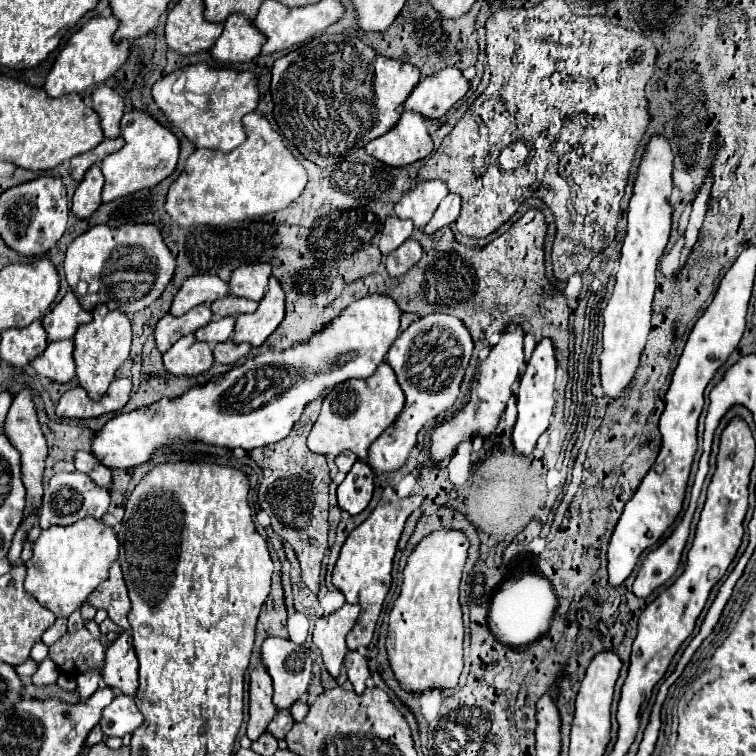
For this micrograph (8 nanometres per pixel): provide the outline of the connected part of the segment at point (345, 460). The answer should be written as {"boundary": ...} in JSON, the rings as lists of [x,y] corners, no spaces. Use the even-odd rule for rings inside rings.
{"boundary":[[[343,452],[343,454],[339,454],[339,456],[335,458],[337,470],[339,470],[339,472],[349,472],[351,466],[355,464],[355,460],[357,460],[357,456],[353,456],[353,452]]]}

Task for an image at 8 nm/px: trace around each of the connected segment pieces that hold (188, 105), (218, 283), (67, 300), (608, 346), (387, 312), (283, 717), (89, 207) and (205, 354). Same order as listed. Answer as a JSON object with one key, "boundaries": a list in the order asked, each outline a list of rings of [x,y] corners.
{"boundaries":[[[[195,64],[171,74],[165,74],[153,86],[153,98],[167,118],[197,146],[221,152],[231,152],[245,138],[241,118],[253,112],[259,104],[257,78],[253,72],[239,72],[233,68],[211,68]]],[[[211,274],[191,276],[179,288],[169,312],[173,316],[181,316],[199,304],[211,304],[213,300],[227,294],[229,294],[229,282],[221,280],[219,276],[211,276]]],[[[67,292],[59,304],[55,304],[49,314],[43,318],[43,328],[47,330],[49,340],[73,338],[75,330],[81,324],[87,324],[91,314],[85,312],[73,292]]],[[[653,136],[643,160],[639,164],[633,198],[627,212],[627,234],[621,246],[617,282],[613,294],[603,310],[603,352],[599,356],[601,364],[601,386],[605,396],[615,402],[621,392],[629,386],[639,366],[639,356],[643,352],[647,334],[651,330],[651,302],[655,294],[655,272],[659,258],[669,240],[671,232],[671,192],[673,192],[673,152],[669,152],[669,142],[663,136]]],[[[373,294],[365,296],[361,300],[351,302],[335,320],[331,320],[321,332],[313,336],[307,344],[291,346],[285,352],[273,352],[267,350],[263,354],[257,354],[255,358],[247,360],[241,366],[231,368],[227,374],[217,376],[209,380],[205,386],[195,386],[187,390],[177,400],[161,398],[157,404],[139,408],[129,414],[117,414],[111,418],[99,432],[95,432],[91,440],[91,454],[101,460],[103,466],[115,470],[123,468],[135,468],[149,460],[149,456],[155,450],[163,450],[169,442],[205,442],[211,446],[221,448],[243,448],[253,450],[259,446],[275,444],[289,436],[295,422],[301,418],[305,406],[317,398],[321,398],[323,390],[329,390],[345,380],[351,378],[369,378],[373,376],[375,368],[385,360],[385,354],[393,340],[399,336],[399,318],[401,310],[397,308],[395,300],[389,296]]],[[[279,710],[277,716],[273,718],[273,722],[267,726],[267,732],[271,736],[275,736],[277,740],[285,738],[285,734],[289,732],[289,728],[293,726],[293,718],[291,718],[291,712],[289,710]]],[[[93,164],[93,168],[89,168],[89,172],[79,182],[73,194],[71,212],[77,218],[89,218],[101,206],[101,190],[103,190],[101,164]]],[[[187,334],[163,354],[163,362],[165,368],[175,376],[197,376],[211,368],[213,348],[207,342],[195,340],[193,334]]]]}

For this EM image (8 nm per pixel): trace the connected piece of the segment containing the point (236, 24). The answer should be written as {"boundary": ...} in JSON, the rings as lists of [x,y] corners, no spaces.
{"boundary":[[[231,14],[223,24],[223,34],[211,48],[215,60],[225,64],[251,62],[265,44],[265,34],[243,14]]]}

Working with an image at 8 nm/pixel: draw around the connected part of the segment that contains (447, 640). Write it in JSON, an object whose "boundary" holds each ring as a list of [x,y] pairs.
{"boundary":[[[439,530],[425,536],[417,548],[411,552],[407,566],[403,570],[403,586],[399,598],[393,602],[387,628],[387,656],[395,680],[407,692],[425,692],[431,688],[449,690],[455,688],[463,670],[463,618],[459,606],[459,582],[463,564],[467,560],[469,542],[459,530]]]}

